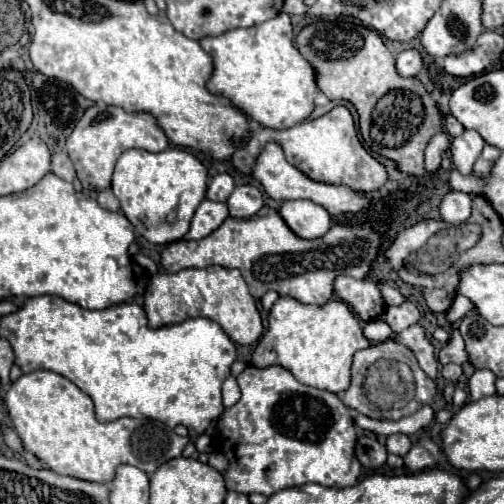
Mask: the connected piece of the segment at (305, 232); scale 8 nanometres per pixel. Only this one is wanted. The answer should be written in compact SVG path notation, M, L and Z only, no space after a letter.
M288 200L280 206L278 214L296 236L306 240L316 240L318 236L324 236L332 226L330 214L310 200Z

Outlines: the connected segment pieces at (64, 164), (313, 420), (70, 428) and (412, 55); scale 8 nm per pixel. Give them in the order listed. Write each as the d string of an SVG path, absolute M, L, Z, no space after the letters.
M56 152L52 154L52 172L56 176L60 176L62 180L66 182L72 182L76 178L76 172L74 172L74 164L70 162L68 154L66 152Z
M246 364L244 372L236 380L242 396L216 420L216 432L222 446L228 446L232 450L230 466L224 472L228 490L236 490L240 494L258 492L264 496L272 496L274 492L302 486L306 482L338 488L354 486L358 482L362 464L358 464L358 458L354 456L354 444L358 440L356 424L350 416L350 408L336 394L294 380L294 376L278 364L270 368Z
M36 370L30 374L22 374L14 384L10 384L10 390L4 398L6 410L10 414L12 426L18 432L22 446L26 452L34 454L46 468L50 468L56 474L64 476L74 476L78 480L88 480L88 482L104 482L108 484L114 480L114 472L118 464L130 464L136 468L142 468L146 474L156 472L156 456L158 456L158 466L162 466L166 460L178 458L188 444L188 438L182 438L174 434L172 428L158 420L136 420L136 418L118 418L114 422L98 422L94 416L94 404L88 394L84 394L76 384L72 384L68 378L48 372L48 370Z
M410 48L410 50L404 50L398 54L396 58L396 68L402 76L416 76L422 68L422 56L418 50Z

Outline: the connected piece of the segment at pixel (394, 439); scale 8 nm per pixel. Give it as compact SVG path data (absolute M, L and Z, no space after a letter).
M392 434L386 440L386 448L388 448L390 454L404 456L410 450L410 446L412 446L412 442L410 442L410 438L406 434Z

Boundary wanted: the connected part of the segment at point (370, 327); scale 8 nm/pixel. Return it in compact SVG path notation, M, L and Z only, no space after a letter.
M372 320L372 322L364 324L364 336L372 342L382 342L382 340L388 340L390 336L394 336L394 332L386 322Z

